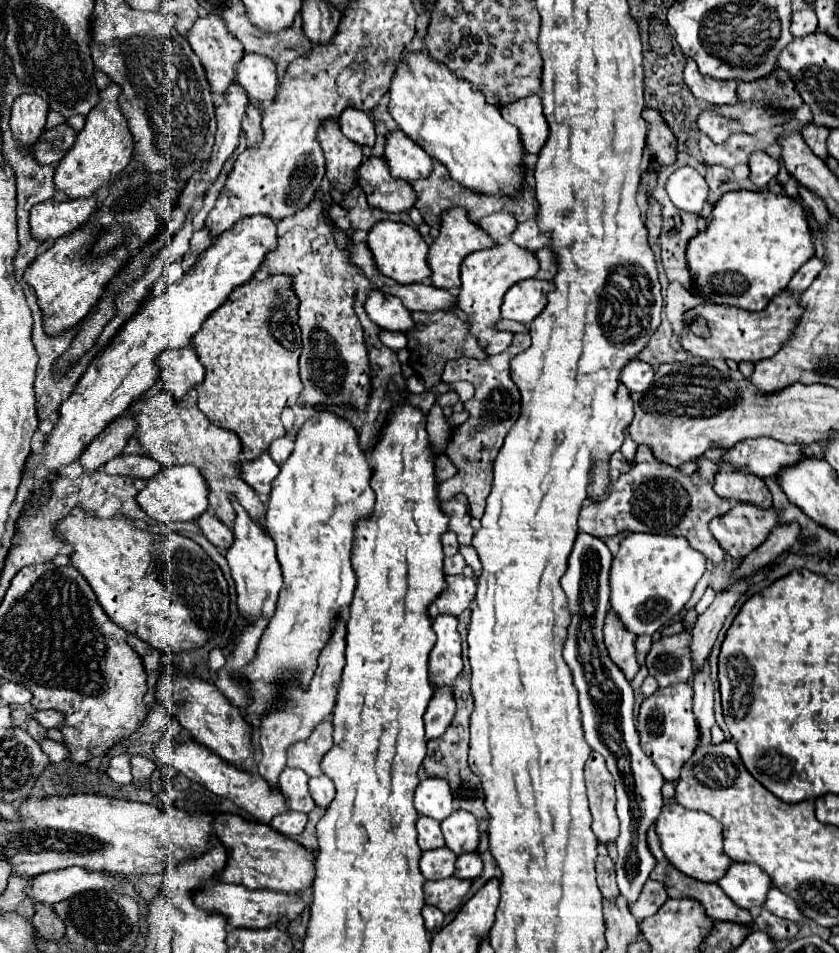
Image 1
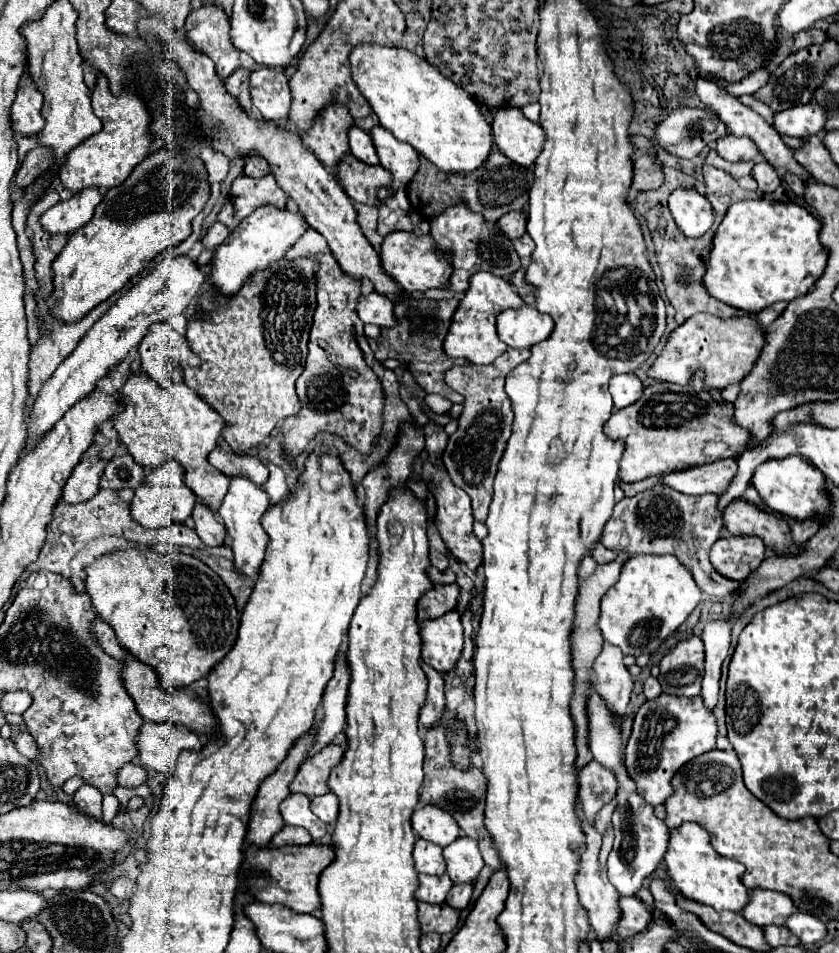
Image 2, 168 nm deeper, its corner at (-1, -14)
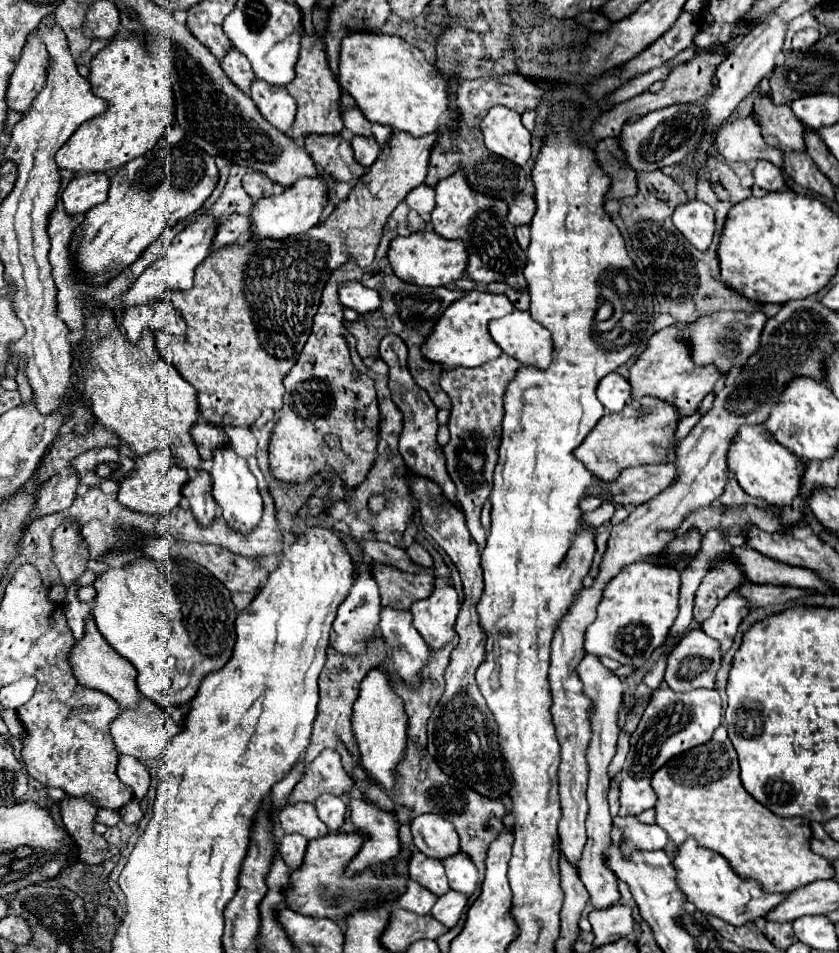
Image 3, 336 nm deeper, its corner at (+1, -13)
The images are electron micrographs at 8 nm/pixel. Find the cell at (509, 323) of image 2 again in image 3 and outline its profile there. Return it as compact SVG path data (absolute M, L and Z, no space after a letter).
M514 309L510 315L492 319L488 331L494 343L522 365L546 369L552 359L550 331L530 319L528 311Z

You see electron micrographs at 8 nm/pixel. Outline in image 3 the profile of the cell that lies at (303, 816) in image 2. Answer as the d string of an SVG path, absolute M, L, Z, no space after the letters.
M296 803L296 805L284 807L284 811L280 811L278 815L278 823L286 835L300 833L308 841L324 837L328 833L326 825L318 819L316 809L310 803Z

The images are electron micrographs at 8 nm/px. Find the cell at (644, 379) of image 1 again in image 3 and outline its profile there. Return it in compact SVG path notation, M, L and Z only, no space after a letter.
M610 373L598 383L596 395L604 405L604 409L612 413L612 411L620 411L626 405L626 401L630 399L630 387L624 377L620 377L618 373Z

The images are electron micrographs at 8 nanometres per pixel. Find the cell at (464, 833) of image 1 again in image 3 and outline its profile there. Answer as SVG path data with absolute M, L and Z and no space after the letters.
M466 853L452 855L452 859L444 861L444 867L446 867L448 881L450 881L450 889L464 893L464 895L474 893L478 885L478 871Z

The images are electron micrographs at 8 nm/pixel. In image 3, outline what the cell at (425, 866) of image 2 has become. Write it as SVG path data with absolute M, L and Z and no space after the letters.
M420 851L412 853L410 877L416 883L420 883L422 887L426 887L428 891L432 891L436 897L450 891L448 879L446 879L446 873L444 873L444 865L436 863L436 859L428 859L426 855L420 855Z

